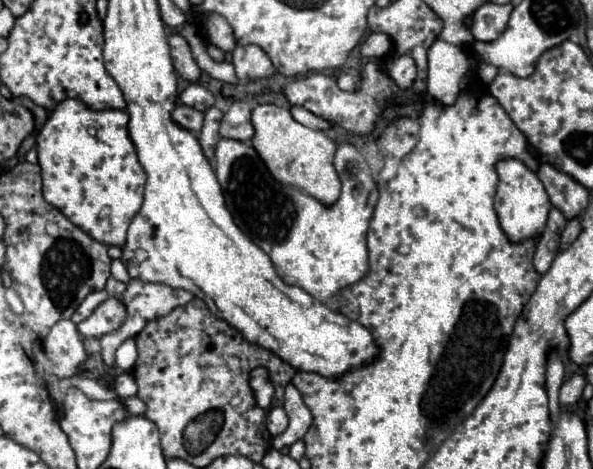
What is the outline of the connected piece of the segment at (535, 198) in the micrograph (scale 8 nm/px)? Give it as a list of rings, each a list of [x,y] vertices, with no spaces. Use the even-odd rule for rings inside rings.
[[[504,159],[498,163],[496,169],[498,169],[500,183],[498,183],[496,199],[494,199],[494,209],[496,209],[496,215],[500,219],[500,227],[506,233],[506,237],[512,243],[518,243],[518,241],[534,239],[534,237],[542,235],[542,231],[546,227],[548,213],[552,209],[552,203],[546,195],[544,185],[540,183],[538,175],[534,171],[530,171],[518,159]]]

